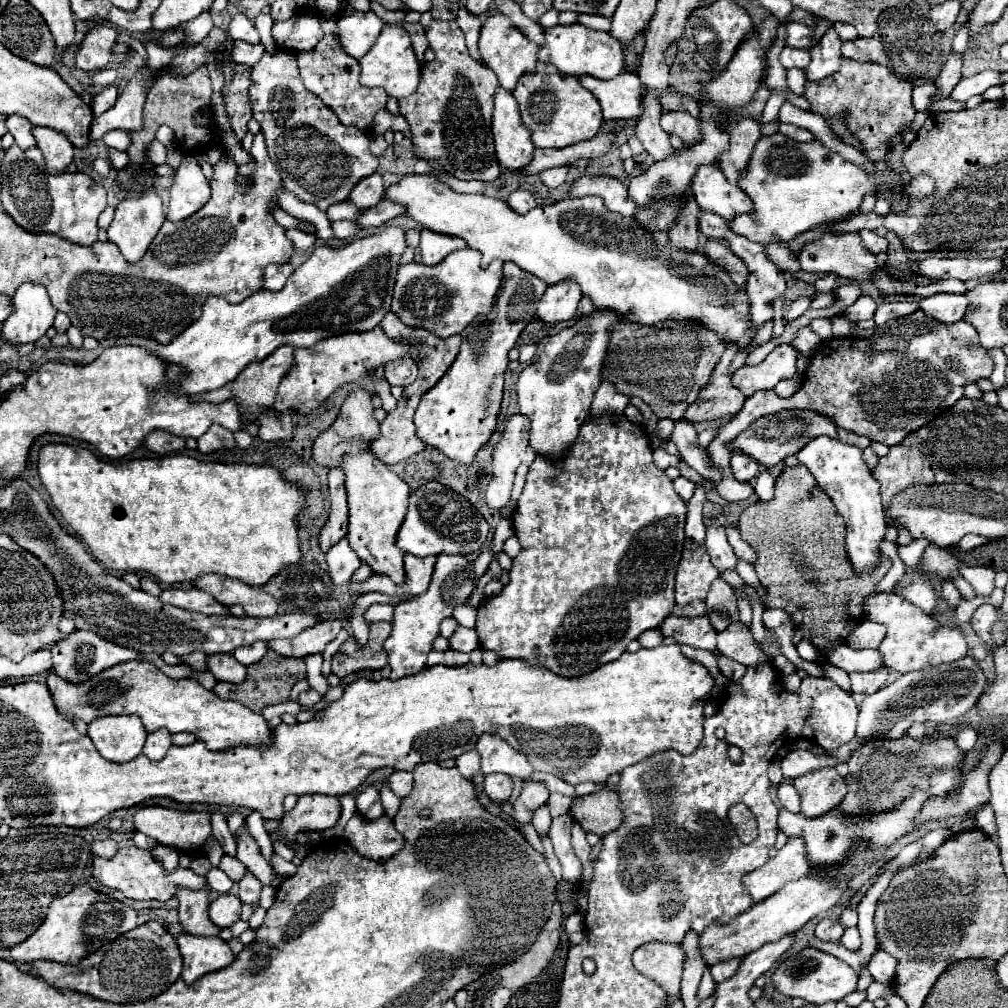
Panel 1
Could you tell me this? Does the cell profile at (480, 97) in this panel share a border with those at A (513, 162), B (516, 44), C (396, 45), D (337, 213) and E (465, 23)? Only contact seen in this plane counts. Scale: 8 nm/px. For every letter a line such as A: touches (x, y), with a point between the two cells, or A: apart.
A: touches (491, 131)
B: touches (492, 71)
C: touches (417, 85)
D: apart
E: touches (465, 42)

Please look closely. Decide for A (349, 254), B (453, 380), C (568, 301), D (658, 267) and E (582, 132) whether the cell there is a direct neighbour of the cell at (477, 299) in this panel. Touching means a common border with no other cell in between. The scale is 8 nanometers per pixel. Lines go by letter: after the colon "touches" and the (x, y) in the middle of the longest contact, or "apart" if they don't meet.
A: touches (393, 287)
B: touches (492, 304)
C: apart
D: touches (481, 257)
E: apart

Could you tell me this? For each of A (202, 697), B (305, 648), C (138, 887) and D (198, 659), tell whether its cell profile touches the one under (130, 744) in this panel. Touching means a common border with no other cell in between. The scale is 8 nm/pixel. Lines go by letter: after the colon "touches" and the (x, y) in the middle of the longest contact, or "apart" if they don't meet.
A: touches (123, 714)
B: apart
C: apart
D: apart

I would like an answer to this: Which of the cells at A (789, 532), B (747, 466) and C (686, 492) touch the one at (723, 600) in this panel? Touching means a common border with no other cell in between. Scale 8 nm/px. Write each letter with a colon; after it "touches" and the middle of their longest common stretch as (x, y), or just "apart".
A: apart
B: touches (709, 588)
C: apart

